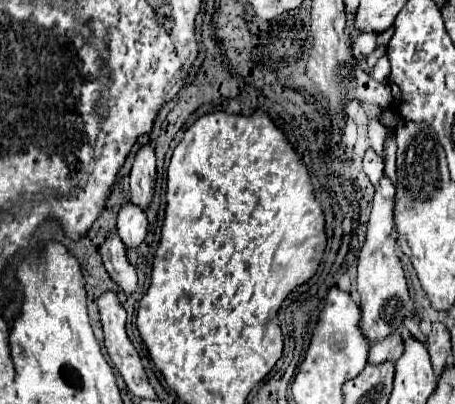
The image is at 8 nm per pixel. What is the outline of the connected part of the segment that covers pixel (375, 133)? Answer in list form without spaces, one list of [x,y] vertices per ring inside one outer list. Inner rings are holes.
[[[370,120],[368,122],[368,136],[370,136],[370,142],[372,142],[372,148],[382,154],[384,158],[384,142],[394,134],[394,130],[390,128],[384,128],[378,120]]]

